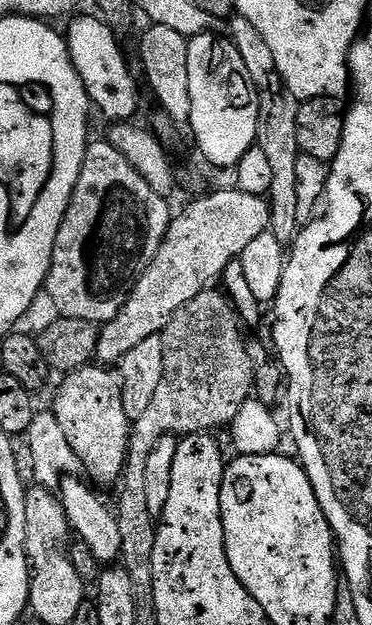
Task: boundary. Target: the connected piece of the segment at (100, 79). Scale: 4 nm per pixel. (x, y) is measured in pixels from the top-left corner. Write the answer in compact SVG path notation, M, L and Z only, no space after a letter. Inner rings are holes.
M101 16L78 17L70 25L70 30L65 30L66 46L70 52L72 63L84 83L90 96L91 106L98 109L107 117L110 123L126 123L138 109L138 85L130 74L130 65L118 46L119 34L115 33Z

